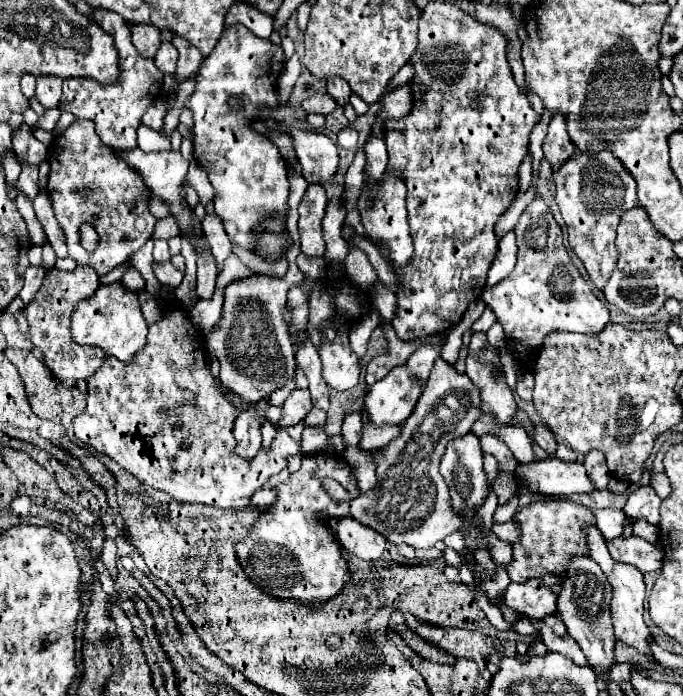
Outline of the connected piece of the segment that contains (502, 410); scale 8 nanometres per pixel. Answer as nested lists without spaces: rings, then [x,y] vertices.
[[[474,333],[472,335],[470,355],[466,359],[466,375],[480,389],[480,411],[482,411],[482,415],[492,417],[492,421],[496,421],[500,425],[510,425],[516,411],[518,411],[518,403],[514,399],[514,393],[510,391],[510,387],[504,381],[504,371],[500,365],[498,351],[492,345],[488,345],[486,333]]]

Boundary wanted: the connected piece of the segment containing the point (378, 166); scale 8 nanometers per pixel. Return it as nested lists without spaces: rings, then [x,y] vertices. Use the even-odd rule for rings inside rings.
[[[376,137],[374,141],[368,141],[366,147],[364,147],[364,153],[366,153],[366,167],[364,167],[364,173],[366,173],[368,177],[380,179],[380,177],[384,175],[386,161],[388,161],[384,139],[382,139],[382,137]]]

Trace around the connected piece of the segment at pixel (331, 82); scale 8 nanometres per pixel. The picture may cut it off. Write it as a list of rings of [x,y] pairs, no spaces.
[[[330,77],[330,79],[326,81],[326,85],[328,85],[328,95],[330,95],[340,107],[344,107],[344,105],[350,103],[352,91],[350,91],[350,87],[348,87],[348,83],[346,83],[344,79]]]

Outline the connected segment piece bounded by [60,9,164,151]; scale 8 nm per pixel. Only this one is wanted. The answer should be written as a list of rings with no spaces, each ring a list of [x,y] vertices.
[[[96,11],[94,19],[114,37],[114,45],[120,53],[120,77],[114,85],[100,85],[92,79],[64,79],[64,95],[60,99],[60,111],[72,113],[76,119],[90,119],[96,125],[96,133],[108,147],[114,149],[134,149],[136,129],[148,105],[158,97],[162,89],[162,71],[152,59],[144,59],[130,41],[130,29],[120,15],[110,11]]]

